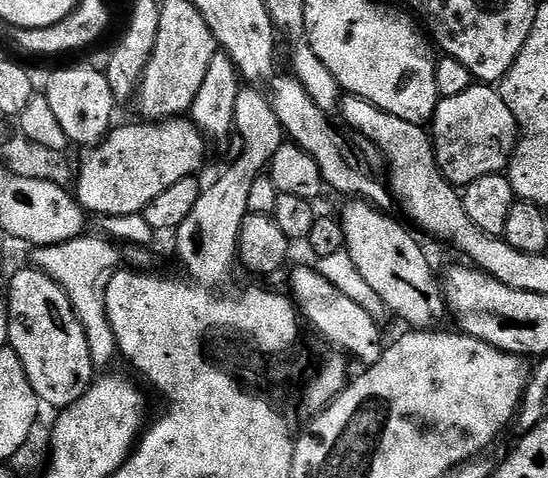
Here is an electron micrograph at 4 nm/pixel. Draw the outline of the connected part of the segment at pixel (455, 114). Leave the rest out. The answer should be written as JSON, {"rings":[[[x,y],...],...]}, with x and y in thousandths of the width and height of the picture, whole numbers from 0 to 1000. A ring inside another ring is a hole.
{"rings":[[[861,178],[852,190],[838,195],[832,203],[801,205],[799,226],[792,230],[788,251],[788,289],[799,349],[819,383],[827,383],[830,391],[841,395],[876,370],[918,364],[931,347],[931,331],[938,326],[949,276],[934,228],[927,228],[927,220],[920,220],[916,201],[900,180]]]}

